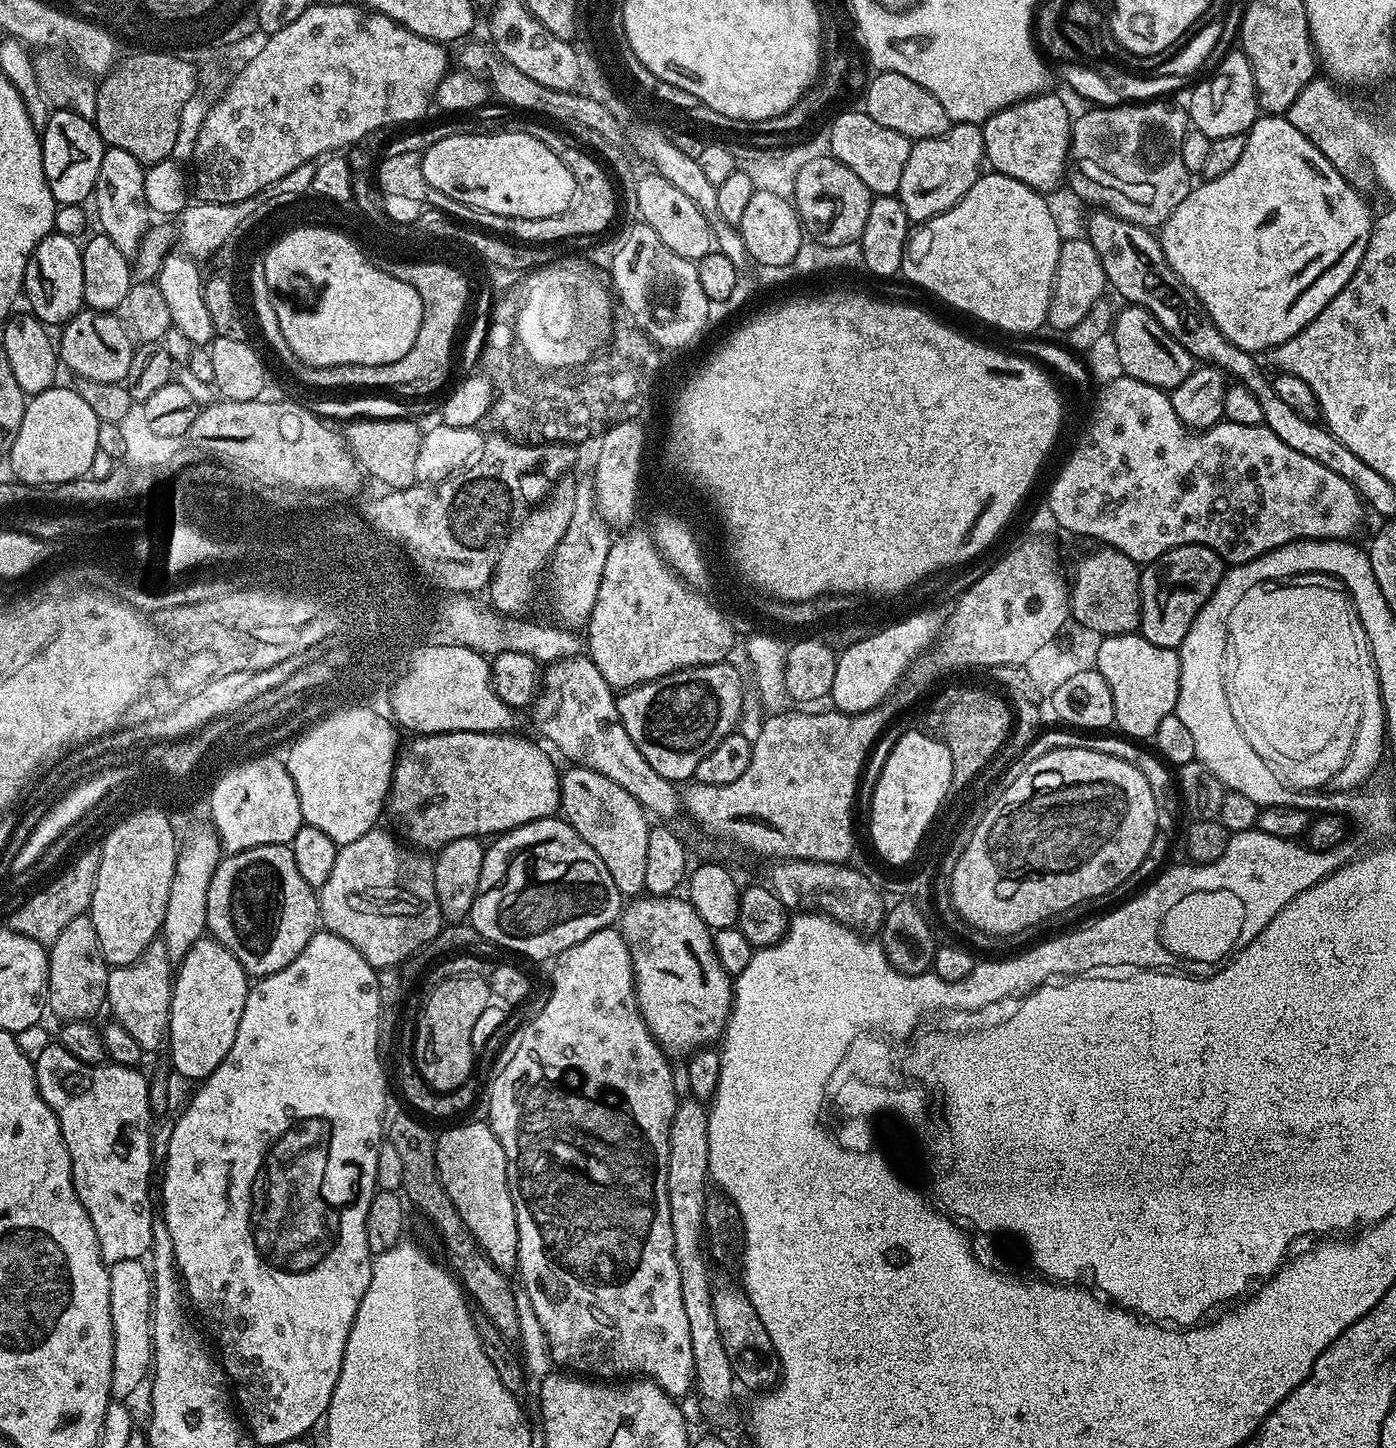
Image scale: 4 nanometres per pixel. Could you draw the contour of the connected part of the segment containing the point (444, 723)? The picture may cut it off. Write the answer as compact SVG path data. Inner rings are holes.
M455 642L448 644L427 643L427 651L420 651L412 664L412 671L399 688L390 704L391 715L401 729L409 728L412 734L436 736L439 732L507 732L516 724L517 713L498 694L492 685L492 666L483 652L475 652Z

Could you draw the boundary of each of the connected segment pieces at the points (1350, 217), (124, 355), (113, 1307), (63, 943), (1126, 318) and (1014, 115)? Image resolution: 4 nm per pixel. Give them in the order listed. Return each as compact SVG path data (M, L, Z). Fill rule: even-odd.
M1261 115L1248 129L1244 141L1246 150L1242 150L1238 166L1226 170L1226 174L1222 174L1217 180L1204 180L1197 188L1195 185L1188 191L1186 198L1178 202L1174 214L1170 214L1170 218L1164 220L1158 235L1162 250L1166 254L1166 262L1176 271L1178 278L1182 278L1184 285L1202 302L1214 326L1222 330L1222 334L1243 352L1264 354L1282 342L1294 338L1307 324L1314 322L1314 318L1318 318L1318 314L1322 314L1325 306L1340 293L1342 286L1350 282L1354 270L1358 270L1358 262L1362 262L1362 254L1366 254L1366 246L1370 242L1374 223L1374 212L1368 209L1367 202L1356 193L1357 189L1349 184L1346 178L1342 178L1342 174L1338 174L1338 170L1328 161L1326 154L1322 154L1322 150L1318 150L1318 146L1314 146L1310 138L1306 138L1298 130L1294 130L1294 126L1290 126L1287 115Z
M81 310L75 318L69 320L63 325L64 332L58 336L58 360L61 365L64 364L81 380L93 380L99 384L119 385L121 382L127 381L128 371L130 370L130 362L134 351L134 340L127 328L124 326L123 320L119 315L111 312L93 312L91 310Z
M124 1259L122 1262L109 1265L110 1274L110 1316L112 1333L114 1334L114 1366L111 1368L111 1394L115 1401L126 1402L131 1399L134 1390L140 1388L144 1379L149 1377L153 1365L152 1348L152 1306L153 1306L153 1284L149 1267L141 1260Z
M91 915L74 918L54 938L48 948L48 994L46 1008L57 1016L57 1021L88 1020L108 999L108 974L110 966L105 962L98 946L98 933L94 931Z
M1124 306L1121 312L1119 309L1112 321L1111 335L1118 348L1123 375L1146 382L1146 386L1171 390L1186 382L1193 370L1192 355L1145 308Z
M1041 94L1031 96L1028 100L1021 100L1000 112L995 112L989 120L984 121L984 154L991 171L1001 172L1010 178L1018 178L1035 192L1045 194L1061 187L1066 176L1066 169L1070 164L1070 149L1072 146L1073 113L1068 113L1064 100L1060 96Z

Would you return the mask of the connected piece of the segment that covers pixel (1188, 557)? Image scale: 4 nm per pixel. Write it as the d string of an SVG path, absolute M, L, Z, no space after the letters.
M1183 544L1143 565L1139 635L1154 642L1154 646L1179 649L1182 638L1186 638L1186 632L1190 630L1190 622L1194 622L1194 614L1208 607L1210 594L1214 594L1225 571L1226 565L1220 555L1201 544Z

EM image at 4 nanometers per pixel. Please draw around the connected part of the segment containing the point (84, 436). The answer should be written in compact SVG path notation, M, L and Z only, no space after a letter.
M50 387L29 399L26 414L22 414L22 426L18 429L18 438L14 438L14 446L6 453L6 460L12 463L15 479L21 484L43 486L87 477L93 471L91 470L92 463L98 460L100 451L98 446L99 418L94 414L94 410L90 410L86 398L77 394L75 387L60 387Z

